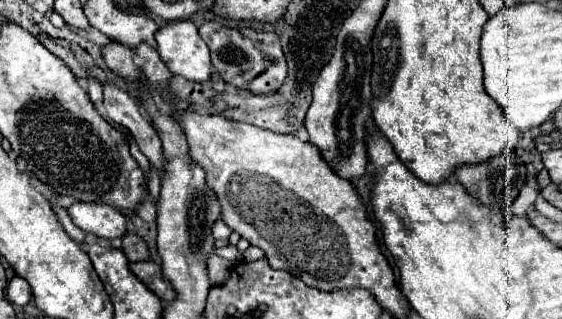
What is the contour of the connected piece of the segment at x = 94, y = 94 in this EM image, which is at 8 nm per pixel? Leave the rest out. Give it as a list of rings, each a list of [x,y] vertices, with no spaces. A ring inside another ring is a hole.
[[[87,78],[89,84],[89,97],[94,104],[99,104],[103,100],[103,87],[99,81],[94,78]]]

